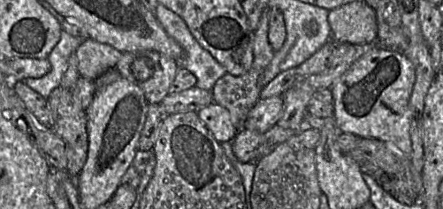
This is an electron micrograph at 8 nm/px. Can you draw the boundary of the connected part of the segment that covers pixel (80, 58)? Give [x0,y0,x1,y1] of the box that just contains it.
[74,38,123,80]

